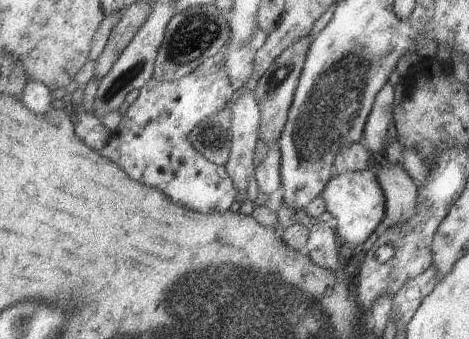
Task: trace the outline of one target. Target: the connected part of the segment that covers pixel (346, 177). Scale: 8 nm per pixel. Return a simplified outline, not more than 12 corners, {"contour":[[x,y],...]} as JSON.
{"contour":[[373,168],[333,176],[321,198],[339,241],[363,245],[386,216]]}

